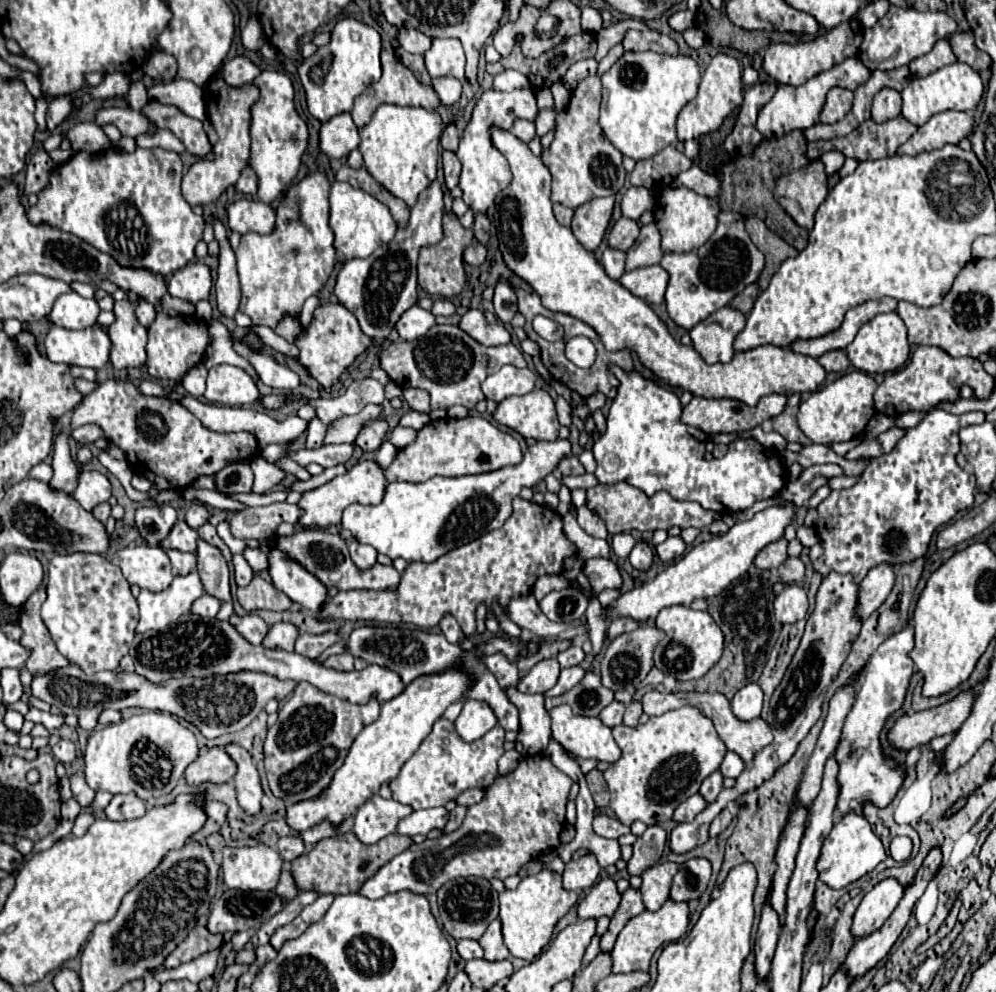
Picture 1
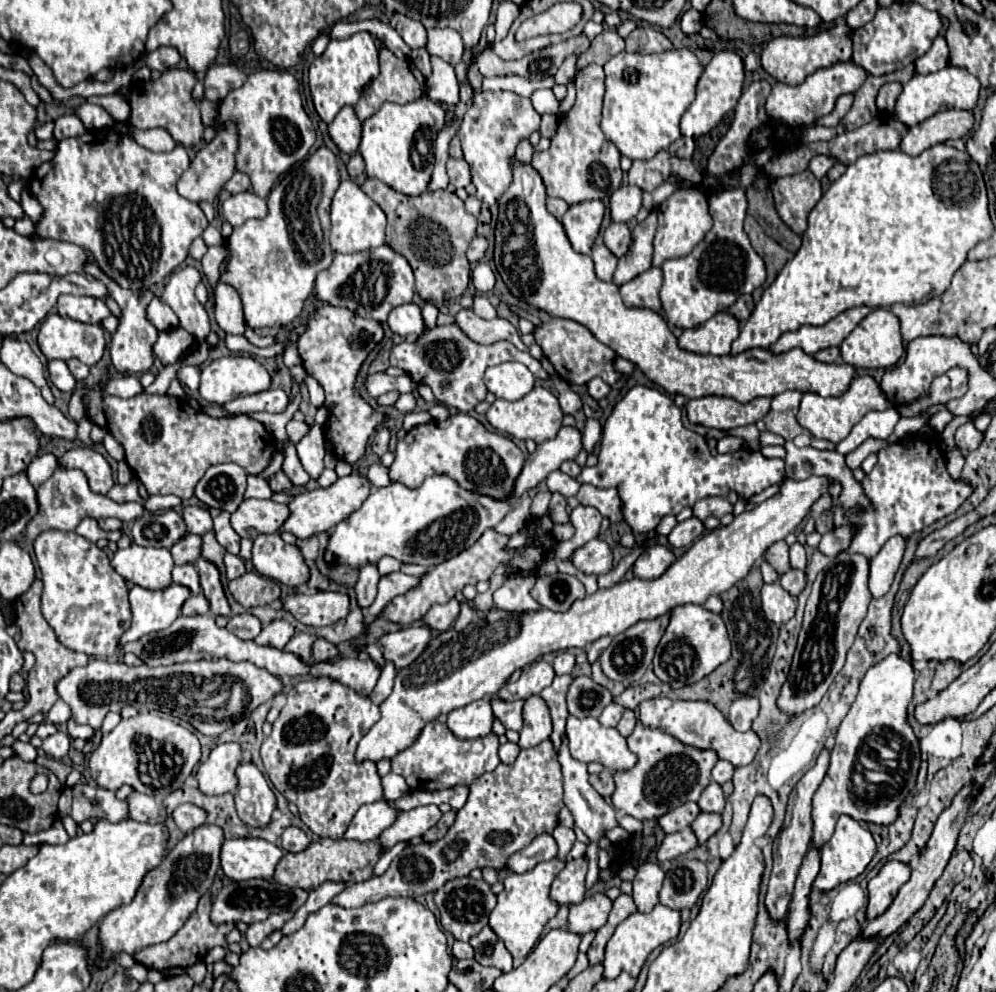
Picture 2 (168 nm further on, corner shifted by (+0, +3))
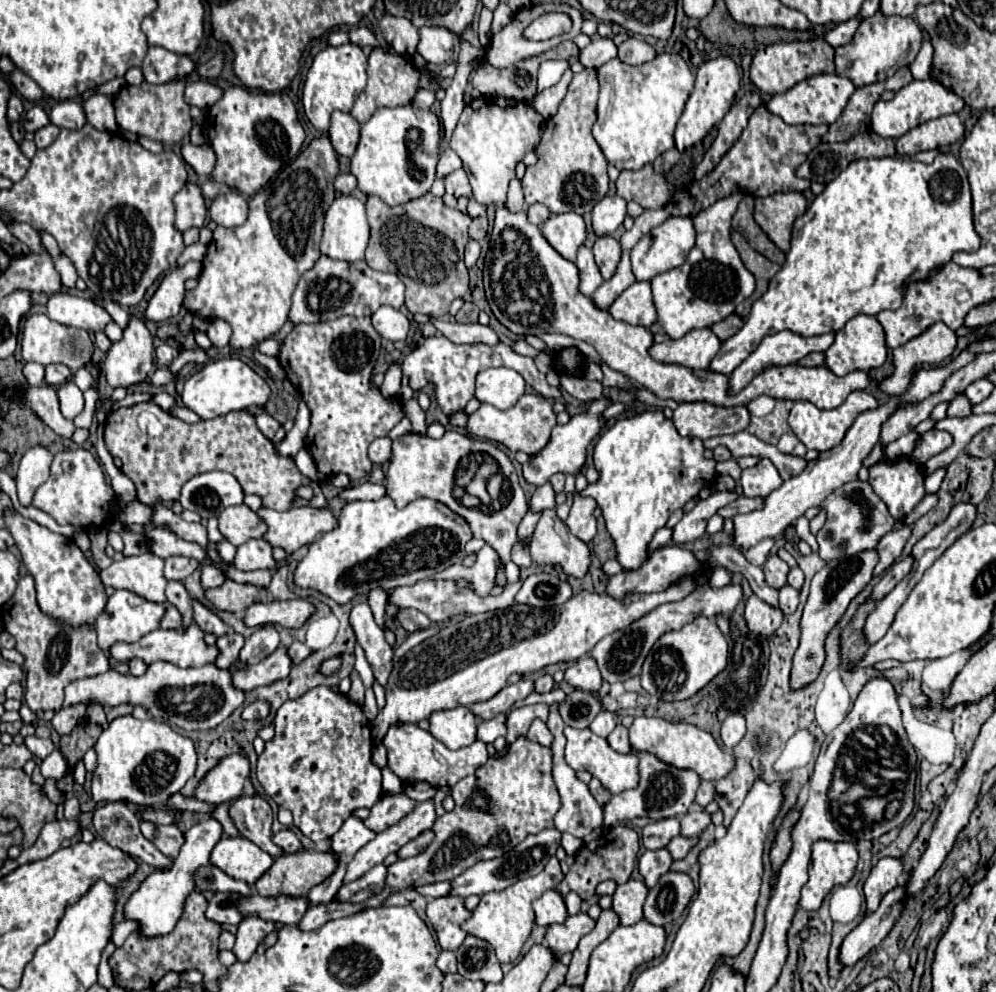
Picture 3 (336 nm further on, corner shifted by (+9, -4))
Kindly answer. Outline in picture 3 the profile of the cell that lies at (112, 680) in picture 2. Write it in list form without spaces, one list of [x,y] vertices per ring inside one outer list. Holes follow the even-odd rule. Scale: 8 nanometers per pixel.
[[[151,663],[141,677],[121,675],[115,669],[109,669],[101,675],[77,679],[65,687],[63,707],[73,705],[101,705],[101,707],[117,707],[123,703],[131,703],[133,707],[141,705],[149,711],[153,719],[161,719],[173,727],[183,731],[209,731],[221,725],[237,707],[245,703],[245,691],[237,691],[233,687],[233,679],[229,679],[231,671],[219,669],[213,663],[203,667],[187,667],[181,669],[171,663]]]

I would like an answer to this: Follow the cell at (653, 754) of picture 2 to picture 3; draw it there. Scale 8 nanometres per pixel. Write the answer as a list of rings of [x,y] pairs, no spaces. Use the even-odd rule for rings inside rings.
[[[631,749],[631,753],[639,759],[641,783],[635,789],[629,789],[611,797],[611,801],[603,809],[603,825],[611,827],[613,823],[631,821],[637,817],[649,817],[649,819],[683,817],[695,801],[695,793],[701,781],[699,775],[695,771],[681,771],[679,767],[669,767],[669,763],[661,763],[657,755],[649,755],[649,751]]]

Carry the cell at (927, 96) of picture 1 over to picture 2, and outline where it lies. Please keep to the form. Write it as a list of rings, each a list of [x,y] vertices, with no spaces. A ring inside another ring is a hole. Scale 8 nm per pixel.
[[[946,66],[944,70],[932,74],[916,74],[910,82],[904,84],[904,90],[894,106],[894,118],[906,126],[916,126],[940,110],[948,108],[972,110],[978,102],[978,92],[980,92],[980,82],[966,68]]]

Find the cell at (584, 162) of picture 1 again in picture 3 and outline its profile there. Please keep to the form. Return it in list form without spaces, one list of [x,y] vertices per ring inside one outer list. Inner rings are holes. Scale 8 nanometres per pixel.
[[[583,69],[573,75],[557,115],[545,123],[541,143],[535,149],[539,161],[533,167],[527,167],[525,177],[521,179],[527,205],[543,203],[551,209],[551,213],[573,211],[585,215],[591,213],[593,207],[607,195],[607,159],[591,135],[591,127],[597,119],[597,93],[599,83],[595,69]]]

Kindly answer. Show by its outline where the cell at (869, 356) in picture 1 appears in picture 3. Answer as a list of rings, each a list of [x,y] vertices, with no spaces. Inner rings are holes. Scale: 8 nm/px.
[[[857,315],[845,323],[841,331],[835,335],[835,343],[825,351],[825,365],[835,375],[847,375],[851,371],[871,371],[881,367],[887,361],[887,345],[885,345],[885,331],[875,317]]]

